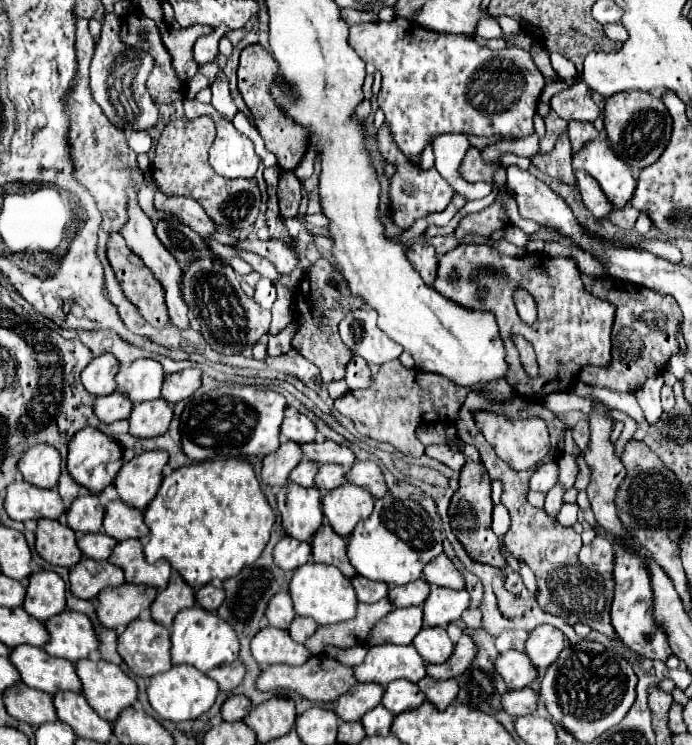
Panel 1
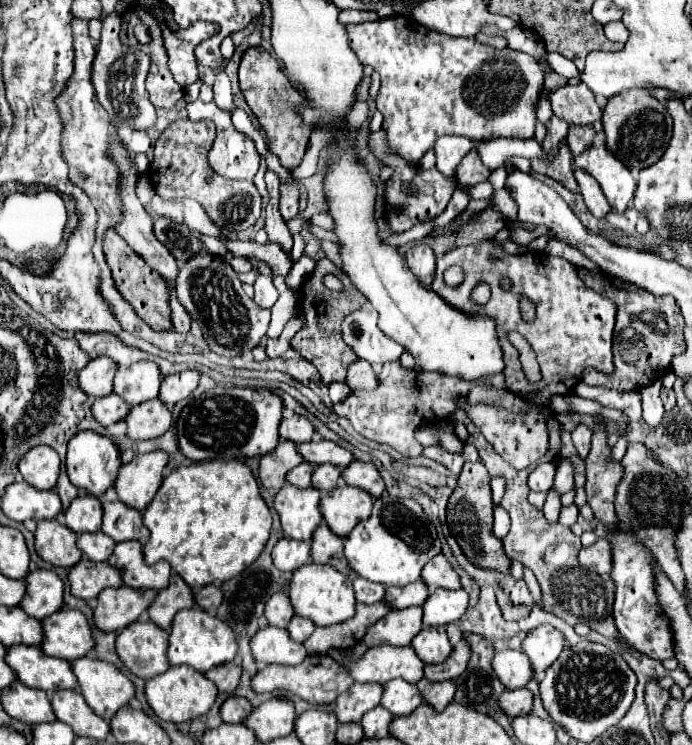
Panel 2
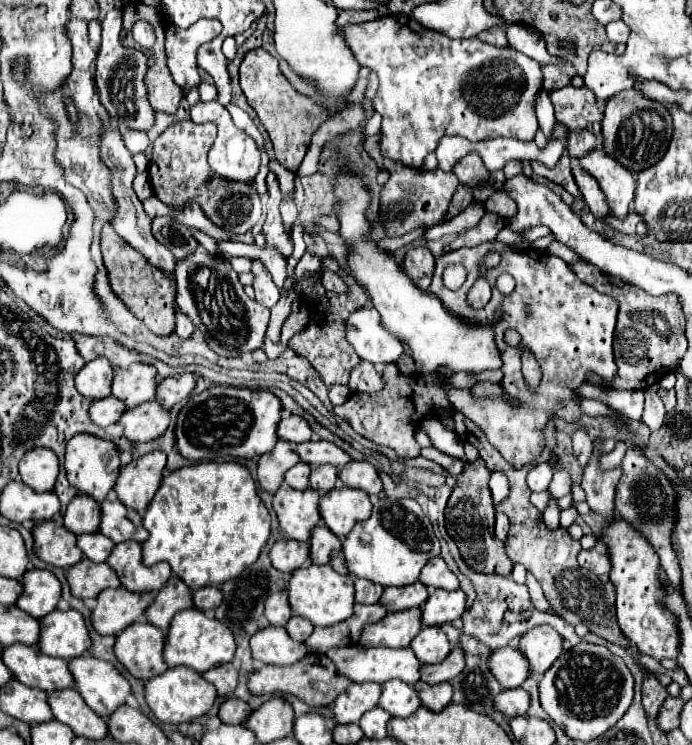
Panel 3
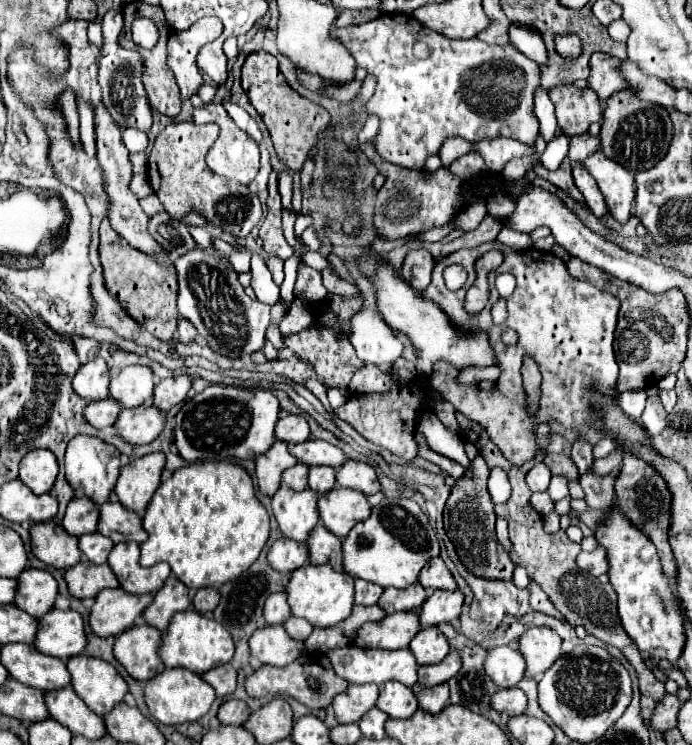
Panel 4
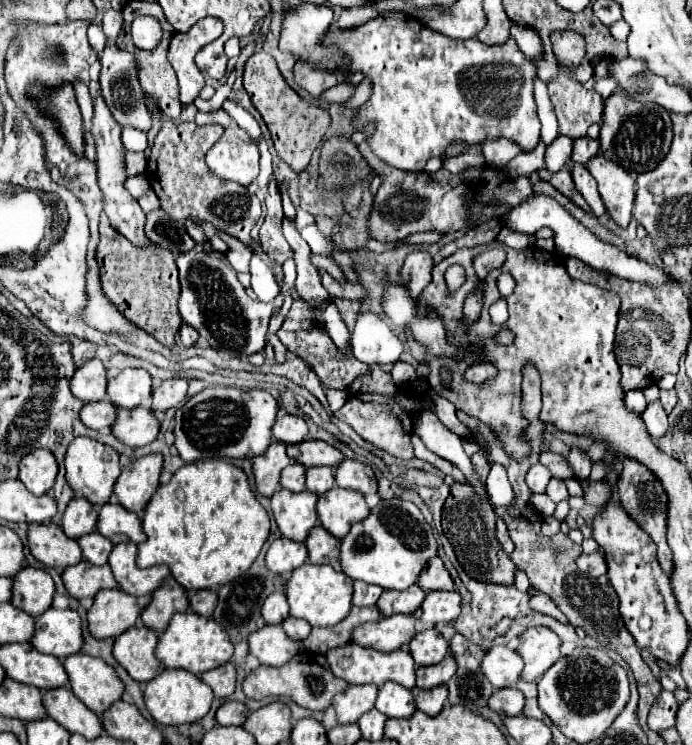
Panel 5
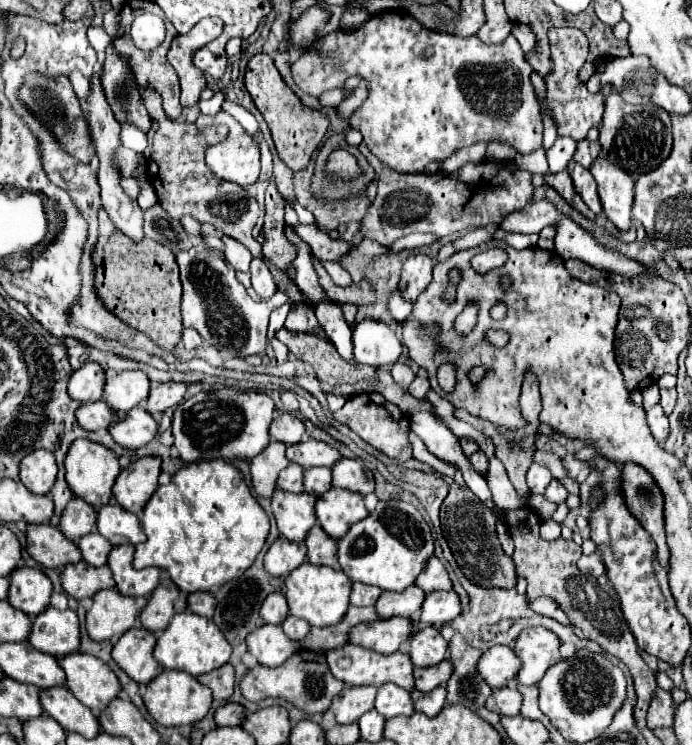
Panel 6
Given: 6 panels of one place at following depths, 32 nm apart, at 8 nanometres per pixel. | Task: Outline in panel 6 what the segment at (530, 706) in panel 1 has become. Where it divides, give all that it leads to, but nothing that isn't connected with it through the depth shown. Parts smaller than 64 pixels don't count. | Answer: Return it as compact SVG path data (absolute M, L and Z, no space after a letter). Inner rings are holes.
M514 686L498 688L486 702L486 708L498 712L500 716L518 716L522 706L522 694Z

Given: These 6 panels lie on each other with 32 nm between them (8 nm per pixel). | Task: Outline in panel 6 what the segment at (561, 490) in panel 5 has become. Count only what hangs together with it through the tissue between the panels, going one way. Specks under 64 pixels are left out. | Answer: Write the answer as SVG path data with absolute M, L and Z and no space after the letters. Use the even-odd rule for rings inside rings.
M552 480L550 486L546 488L546 498L548 498L550 502L560 504L560 502L564 502L564 500L568 498L568 492L566 492L566 488L564 488L558 480Z

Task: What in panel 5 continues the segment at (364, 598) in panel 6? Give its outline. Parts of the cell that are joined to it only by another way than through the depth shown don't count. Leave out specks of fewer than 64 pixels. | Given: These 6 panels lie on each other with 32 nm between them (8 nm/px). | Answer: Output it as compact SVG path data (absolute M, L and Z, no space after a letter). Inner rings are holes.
M356 580L354 582L354 598L352 598L352 604L354 606L374 606L378 602L382 594L382 588L380 586L374 586L374 584L366 584L362 580Z

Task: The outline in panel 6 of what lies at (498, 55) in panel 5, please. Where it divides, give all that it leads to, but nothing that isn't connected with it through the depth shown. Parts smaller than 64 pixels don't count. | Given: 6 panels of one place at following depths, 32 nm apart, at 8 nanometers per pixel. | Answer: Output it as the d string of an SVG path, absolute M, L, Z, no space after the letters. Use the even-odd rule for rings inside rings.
M388 10L388 12L380 12L380 14L374 14L366 24L362 24L360 28L356 30L334 30L330 34L326 34L324 38L320 38L314 46L312 52L308 54L302 54L294 64L292 64L292 76L294 76L294 82L298 88L302 88L304 92L308 92L310 96L318 98L322 92L326 90L332 90L336 86L342 86L346 78L350 76L362 76L366 82L368 82L368 98L366 102L352 114L350 118L350 126L354 130L360 130L362 136L364 136L364 142L366 146L370 148L370 152L374 156L378 156L380 162L384 162L386 166L398 170L398 172L424 172L424 166L432 160L446 160L448 156L454 154L454 150L460 150L464 146L470 146L470 144L476 144L476 142L490 142L490 140L504 140L508 142L510 146L514 146L520 154L530 154L534 152L536 148L540 148L542 144L542 120L540 120L540 106L536 102L536 96L534 96L534 88L532 88L532 82L530 82L530 76L532 76L534 68L528 64L520 44L516 42L514 36L508 36L508 40L504 40L504 44L496 44L496 46L488 46L484 42L480 42L476 36L470 36L470 38L458 38L458 36L448 36L448 34L442 34L442 32L436 32L436 30L428 30L424 28L414 16L406 14L404 10Z

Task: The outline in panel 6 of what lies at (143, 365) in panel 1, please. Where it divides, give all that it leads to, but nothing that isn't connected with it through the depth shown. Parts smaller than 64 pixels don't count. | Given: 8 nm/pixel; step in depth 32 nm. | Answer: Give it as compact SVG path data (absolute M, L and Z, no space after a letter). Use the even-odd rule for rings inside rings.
M124 370L110 376L104 386L104 400L114 412L126 412L134 406L146 406L150 394L150 378L142 370Z

